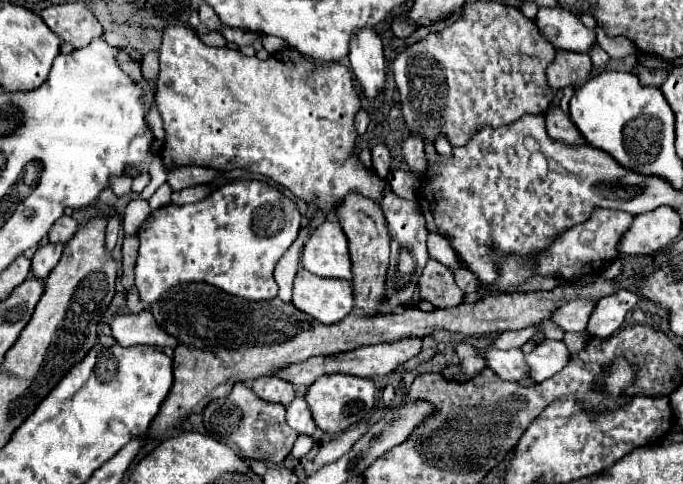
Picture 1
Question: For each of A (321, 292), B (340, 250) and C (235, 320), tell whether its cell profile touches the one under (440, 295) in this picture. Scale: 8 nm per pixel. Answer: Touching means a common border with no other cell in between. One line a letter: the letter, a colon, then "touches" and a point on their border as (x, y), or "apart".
A: apart
B: apart
C: touches (449, 307)

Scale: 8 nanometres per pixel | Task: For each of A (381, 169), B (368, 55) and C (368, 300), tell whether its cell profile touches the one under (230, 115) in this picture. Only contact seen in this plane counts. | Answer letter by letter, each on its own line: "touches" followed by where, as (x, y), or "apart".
A: touches (379, 175)
B: touches (354, 79)
C: touches (357, 193)

